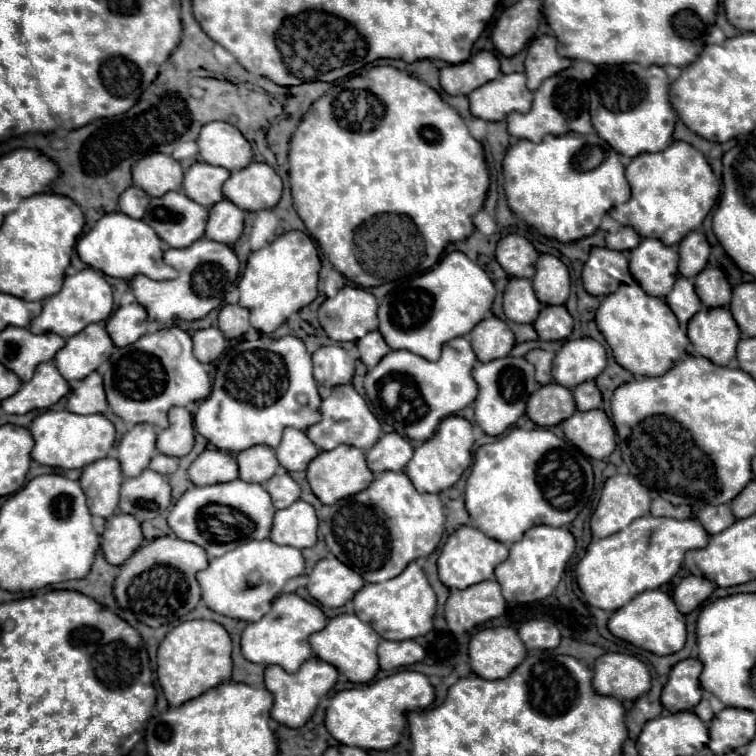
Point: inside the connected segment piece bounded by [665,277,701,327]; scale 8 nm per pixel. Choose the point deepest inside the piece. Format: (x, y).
(683, 300)

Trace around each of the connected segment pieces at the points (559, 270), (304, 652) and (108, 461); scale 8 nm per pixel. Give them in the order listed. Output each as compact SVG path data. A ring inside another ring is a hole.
M541 255L533 277L537 299L545 305L565 305L569 297L569 271L555 255Z
M283 593L275 599L271 613L257 623L249 623L241 635L241 653L247 661L259 665L283 665L287 673L295 673L307 657L313 657L309 635L321 631L327 625L325 613L315 605L299 597L297 593Z
M105 457L87 465L79 477L87 495L87 505L97 517L111 517L119 505L119 489L123 483L123 471L117 459Z

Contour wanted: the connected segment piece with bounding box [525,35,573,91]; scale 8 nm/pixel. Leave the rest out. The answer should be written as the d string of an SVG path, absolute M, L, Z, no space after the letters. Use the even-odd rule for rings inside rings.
M541 35L529 43L527 59L525 59L525 75L527 87L535 91L547 77L561 73L571 67L571 59L563 59L557 55L557 39L553 35Z

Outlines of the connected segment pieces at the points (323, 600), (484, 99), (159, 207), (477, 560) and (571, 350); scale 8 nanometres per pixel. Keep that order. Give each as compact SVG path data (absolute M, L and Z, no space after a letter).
M337 557L321 559L307 583L307 591L323 607L343 607L365 585L363 577L343 565Z
M523 73L499 75L495 81L481 85L469 95L473 117L485 121L503 121L511 111L527 113L531 109L533 93L525 87Z
M171 191L171 193L165 193L163 197L157 197L157 199L149 201L149 207L147 207L147 213L145 213L143 221L147 225L151 225L155 229L155 233L169 247L187 247L187 245L191 245L191 243L195 243L195 241L199 241L203 237L207 217L209 217L209 211L203 205L191 201L181 191Z
M459 527L455 533L449 535L447 543L441 549L441 555L437 559L437 567L439 567L439 579L447 585L447 587L455 587L455 589L467 589L475 583L493 579L493 571L499 563L503 563L509 557L509 549L505 543L495 541L491 537L487 537L485 533L481 533L475 527Z
M595 339L565 341L553 359L553 377L559 385L575 389L583 381L595 379L605 369L605 363L605 349Z

